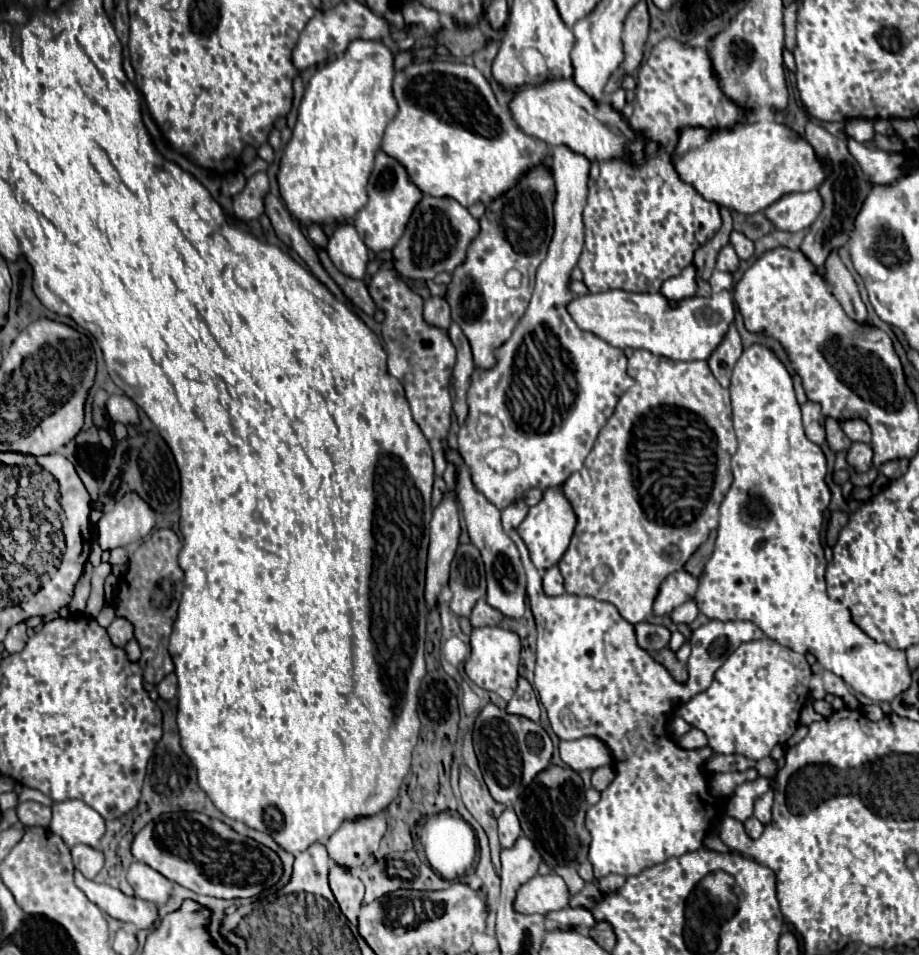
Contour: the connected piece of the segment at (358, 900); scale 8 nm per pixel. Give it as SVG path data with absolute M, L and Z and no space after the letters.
M330 866L330 888L334 892L334 898L342 910L342 914L356 924L358 910L362 906L364 898L364 884L358 876L354 876L350 870L340 870L340 866Z

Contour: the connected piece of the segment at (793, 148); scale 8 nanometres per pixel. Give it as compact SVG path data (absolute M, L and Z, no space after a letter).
M762 120L752 124L742 122L736 124L732 130L714 130L714 132L700 128L682 130L680 142L674 150L674 166L680 178L686 184L692 184L706 200L742 214L754 214L758 210L766 210L784 194L818 188L832 174L832 164L828 160L818 158L812 146L802 136L798 136L794 130L790 130L784 124L762 122Z

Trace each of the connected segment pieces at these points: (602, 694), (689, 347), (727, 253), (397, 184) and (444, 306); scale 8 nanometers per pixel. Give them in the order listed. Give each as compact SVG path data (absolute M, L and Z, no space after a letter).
M510 530L508 536L514 540L514 544L518 546L520 550L520 556L522 556L522 564L524 564L524 570L526 570L526 576L528 576L528 598L530 598L530 610L536 618L536 626L538 626L538 648L536 648L536 670L534 670L534 689L538 691L540 696L540 702L544 704L546 712L548 712L548 718L550 718L550 724L552 724L552 730L556 732L556 736L560 740L576 740L576 738L582 738L582 736L596 736L600 738L612 752L614 760L616 760L616 778L614 782L602 792L602 798L598 804L590 806L588 814L586 814L586 828L590 830L590 836L592 836L592 842L590 842L590 854L588 854L588 860L594 868L594 876L596 878L602 878L602 876L608 876L608 872L612 874L620 874L624 878L632 876L632 874L640 874L640 870L648 868L648 866L654 866L654 864L660 864L660 862L666 862L668 858L672 856L682 856L686 852L692 852L692 850L698 850L702 848L702 842L704 838L712 832L714 828L714 822L716 818L724 816L724 800L722 798L714 798L708 790L708 782L704 778L704 772L702 772L702 764L704 760L708 760L712 756L712 750L706 748L700 748L700 750L684 750L680 748L672 736L668 734L666 730L666 718L674 712L674 708L682 702L686 702L688 698L700 694L700 690L706 690L714 678L714 672L728 660L728 656L744 642L750 642L750 640L760 640L764 636L764 632L752 624L752 622L718 622L718 620L710 620L708 624L700 626L698 630L692 632L692 638L690 638L690 646L692 646L692 654L690 654L690 660L688 660L688 682L686 684L678 684L670 672L666 668L662 668L658 662L652 660L652 656L642 650L636 642L636 630L634 626L624 620L620 616L620 612L610 604L610 602L600 602L596 598L582 598L582 596L576 596L576 594L562 594L562 596L546 596L544 590L542 590L542 576L538 576L538 570L536 566L532 564L530 556L528 556L528 548L524 544L524 540L518 536L516 530Z
M608 290L604 294L574 296L570 304L566 306L566 310L580 330L592 332L616 348L626 348L626 346L644 348L644 350L650 350L652 354L666 356L672 360L708 360L710 354L720 346L730 324L734 324L734 318L736 318L731 291L724 290L716 295L719 295L719 299L722 300L722 310L714 308L712 298L700 298L700 296L686 298L686 300L680 300L676 308L670 308L668 300L662 294L628 294L624 290Z
M728 244L720 250L718 254L718 260L716 260L716 270L722 270L722 272L736 272L738 270L738 264L740 264L740 258L736 256L734 248Z
M380 150L376 156L372 176L368 180L368 204L354 218L354 226L356 230L360 230L360 238L364 238L364 244L374 252L392 250L404 234L410 214L422 200L422 196L422 190L410 180L406 168L396 158Z
M430 296L424 304L424 320L428 324L448 328L450 326L450 306L442 296Z

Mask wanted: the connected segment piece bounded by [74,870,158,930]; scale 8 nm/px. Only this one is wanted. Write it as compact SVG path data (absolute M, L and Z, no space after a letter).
M74 870L74 884L86 894L92 904L120 922L130 922L140 930L150 930L158 918L158 906L154 902L126 896L118 888L112 888L108 884L86 880L78 870Z

